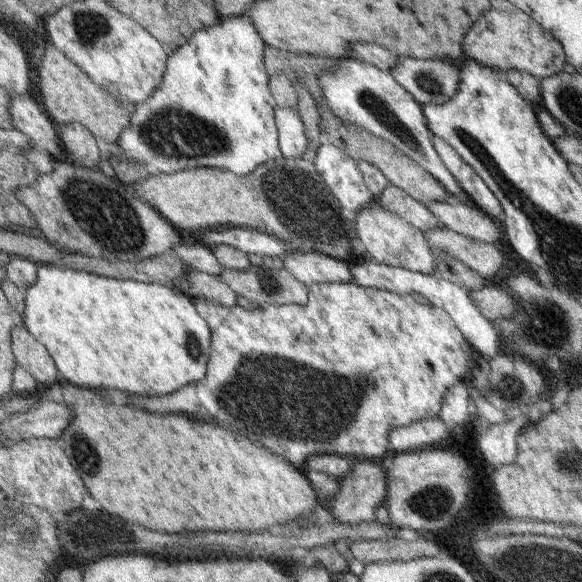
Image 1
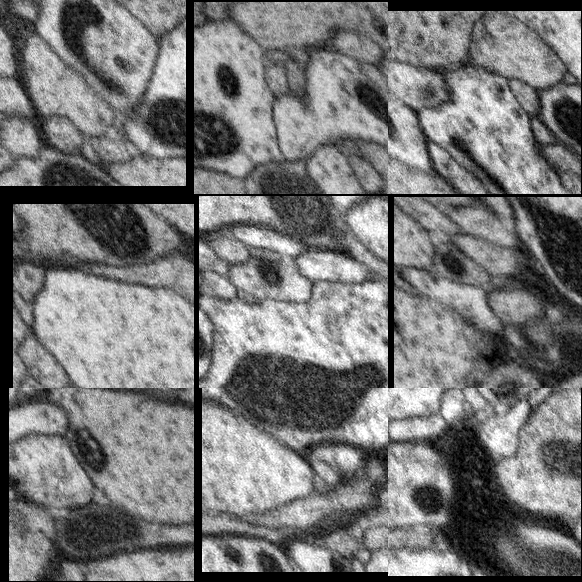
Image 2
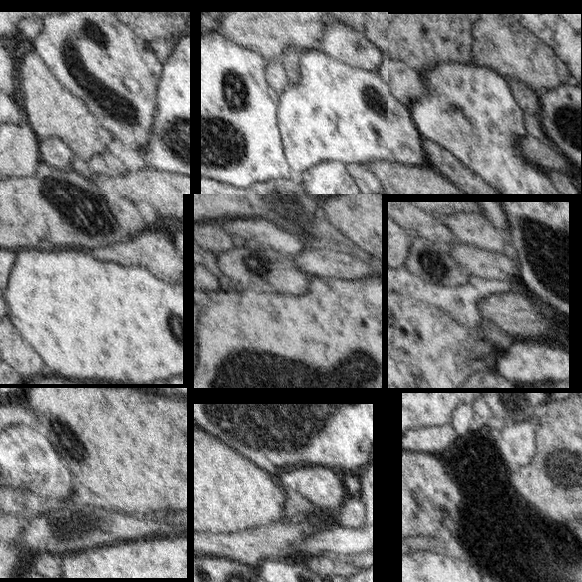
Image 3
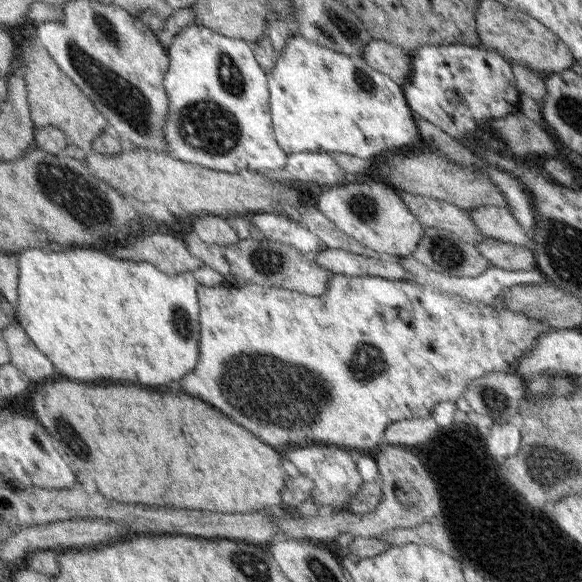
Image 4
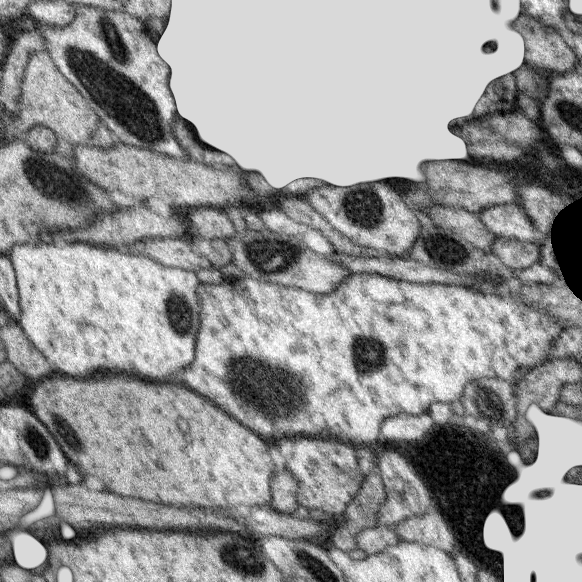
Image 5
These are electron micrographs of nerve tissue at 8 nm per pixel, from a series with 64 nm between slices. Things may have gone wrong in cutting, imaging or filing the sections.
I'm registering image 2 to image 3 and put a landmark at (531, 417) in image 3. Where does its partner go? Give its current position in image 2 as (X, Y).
(516, 406)

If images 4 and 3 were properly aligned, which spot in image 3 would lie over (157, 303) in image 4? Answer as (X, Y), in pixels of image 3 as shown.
(146, 298)

